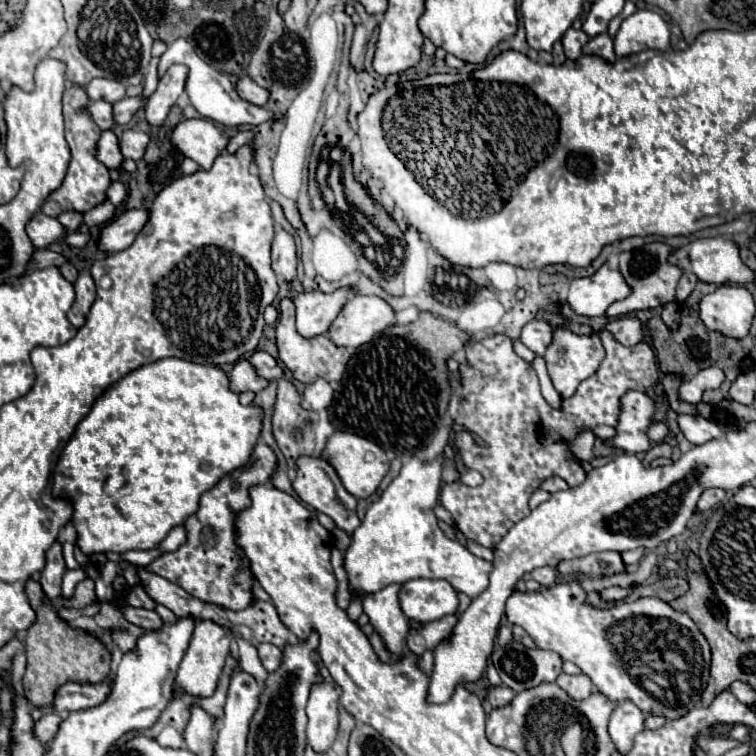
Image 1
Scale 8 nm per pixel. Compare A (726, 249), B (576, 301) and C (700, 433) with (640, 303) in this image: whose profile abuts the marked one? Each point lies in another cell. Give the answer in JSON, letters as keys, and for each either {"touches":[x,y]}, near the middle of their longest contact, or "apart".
{"A":{"touches":[673,263]},"B":{"touches":[626,296]},"C":"apart"}

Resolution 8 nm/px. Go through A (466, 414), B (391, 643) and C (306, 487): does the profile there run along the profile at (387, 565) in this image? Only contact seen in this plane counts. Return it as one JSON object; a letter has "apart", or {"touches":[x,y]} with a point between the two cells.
{"A":{"touches":[439,491]},"B":{"touches":[380,589]},"C":{"touches":[356,528]}}

